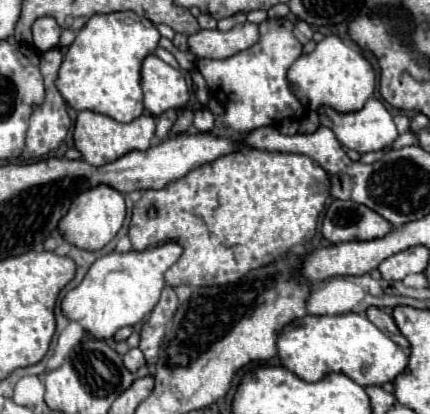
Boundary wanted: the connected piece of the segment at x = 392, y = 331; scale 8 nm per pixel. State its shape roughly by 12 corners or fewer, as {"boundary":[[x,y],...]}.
{"boundary":[[368,308],[366,316],[410,356],[410,344],[386,310]]}

